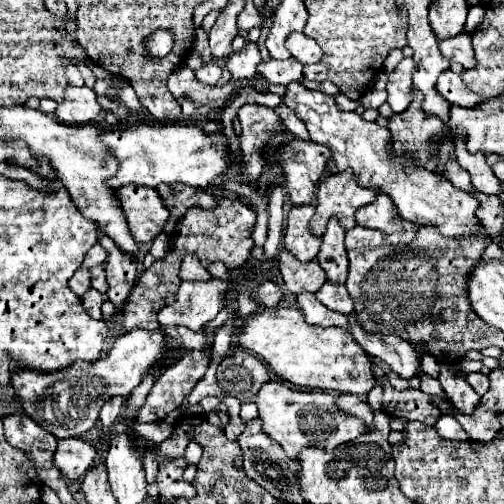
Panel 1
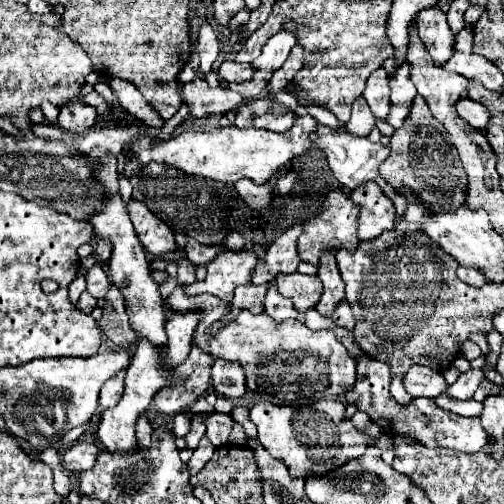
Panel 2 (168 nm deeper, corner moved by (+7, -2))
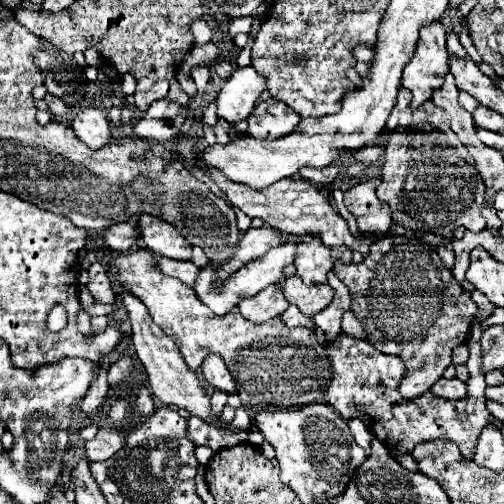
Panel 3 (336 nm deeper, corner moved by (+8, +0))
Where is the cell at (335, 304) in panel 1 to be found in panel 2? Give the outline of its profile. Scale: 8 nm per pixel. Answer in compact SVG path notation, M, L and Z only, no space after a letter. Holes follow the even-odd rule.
M343 300L343 302L341 302L337 308L335 308L335 312L333 312L331 320L333 320L337 326L343 326L343 328L347 328L347 330L353 330L355 320L353 320L351 308L349 308L349 304L347 304L345 300Z

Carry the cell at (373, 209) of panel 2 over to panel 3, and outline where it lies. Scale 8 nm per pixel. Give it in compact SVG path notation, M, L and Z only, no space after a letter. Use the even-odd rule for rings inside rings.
M378 180L356 184L344 192L344 204L354 214L362 234L384 236L392 226L392 210L376 196Z

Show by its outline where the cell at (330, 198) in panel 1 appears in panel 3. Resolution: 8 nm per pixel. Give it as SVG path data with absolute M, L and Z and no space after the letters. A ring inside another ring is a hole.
M302 236L294 260L296 274L304 280L304 284L324 284L326 274L336 262L336 256L340 256L340 260L344 262L352 260L350 252L334 252L332 248L324 246L318 236Z

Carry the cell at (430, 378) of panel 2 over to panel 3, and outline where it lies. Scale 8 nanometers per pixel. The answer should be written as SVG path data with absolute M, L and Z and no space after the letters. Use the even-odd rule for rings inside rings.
M440 378L440 380L430 388L430 392L432 392L434 396L440 396L440 398L460 400L460 398L464 398L464 394L466 394L466 384L460 382L458 378L454 378L454 380Z

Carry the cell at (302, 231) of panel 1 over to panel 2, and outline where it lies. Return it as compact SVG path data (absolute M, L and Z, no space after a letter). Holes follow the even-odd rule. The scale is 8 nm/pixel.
M295 222L285 228L285 232L269 246L263 260L253 270L251 284L267 284L273 282L277 274L293 274L299 266L299 254L297 254L297 238L301 234L301 224Z

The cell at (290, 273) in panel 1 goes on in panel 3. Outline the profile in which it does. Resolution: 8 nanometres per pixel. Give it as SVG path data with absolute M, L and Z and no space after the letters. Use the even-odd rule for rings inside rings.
M296 274L284 278L282 292L284 292L284 298L290 304L296 304L300 308L300 312L310 316L310 318L316 312L324 310L324 306L328 306L328 302L332 300L332 288L328 284L310 284L310 286L306 286L302 282L302 278L296 276Z

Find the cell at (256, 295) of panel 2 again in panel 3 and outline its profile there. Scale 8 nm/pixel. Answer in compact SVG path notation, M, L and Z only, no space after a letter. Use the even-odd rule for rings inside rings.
M268 286L260 294L240 300L240 310L244 310L246 316L252 316L252 322L264 322L280 316L288 306L290 304L286 302L280 286Z

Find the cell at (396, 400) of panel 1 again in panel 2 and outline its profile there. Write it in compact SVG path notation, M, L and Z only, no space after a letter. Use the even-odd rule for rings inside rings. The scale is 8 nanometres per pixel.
M315 308L305 312L305 326L311 330L325 330L325 328L331 330L337 336L337 340L341 340L341 344L347 348L349 356L353 356L353 360L357 360L357 384L345 394L345 402L353 404L353 406L357 406L357 410L365 412L371 418L371 422L381 426L383 434L409 436L409 438L425 444L427 448L443 446L443 448L453 448L453 450L461 450L461 452L483 450L483 446L487 444L487 432L481 428L481 422L477 416L475 418L457 416L453 412L439 408L431 398L415 398L409 406L397 404L389 392L391 368L385 362L365 356L365 352L361 352L361 348L357 348L357 342L353 340L353 334L347 328L333 324L331 318L323 318Z

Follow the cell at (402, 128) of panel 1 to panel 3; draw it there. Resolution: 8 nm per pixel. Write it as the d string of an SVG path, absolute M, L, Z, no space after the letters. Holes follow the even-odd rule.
M438 144L426 148L386 146L384 174L376 194L392 208L394 222L418 234L432 232L436 236L452 238L456 226L466 226L472 232L486 228L480 214L484 204L484 184L480 182L480 174L462 144Z

